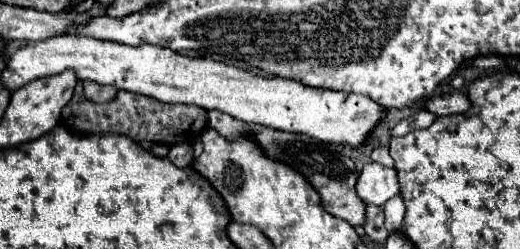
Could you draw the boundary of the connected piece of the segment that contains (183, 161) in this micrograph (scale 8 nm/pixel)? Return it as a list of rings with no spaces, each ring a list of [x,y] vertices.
[[[176,144],[176,146],[170,148],[168,158],[176,166],[190,166],[192,160],[194,160],[194,150],[192,150],[190,144]]]

